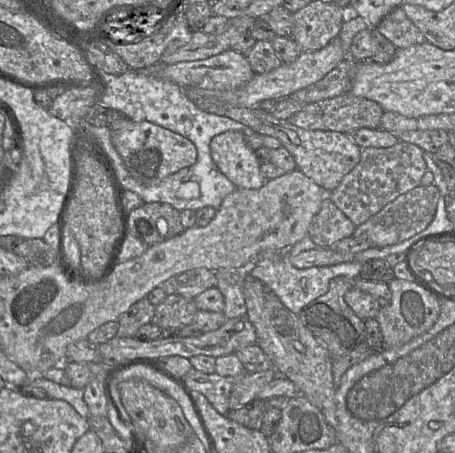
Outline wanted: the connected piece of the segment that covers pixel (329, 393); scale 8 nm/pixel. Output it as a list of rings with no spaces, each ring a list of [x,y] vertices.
[[[246,271],[243,293],[247,317],[256,332],[256,344],[271,360],[277,374],[293,382],[299,394],[317,407],[323,414],[325,421],[336,431],[338,426],[336,416],[337,389],[333,382],[333,359],[327,348],[301,323],[298,314],[289,310],[281,302],[270,287]]]

